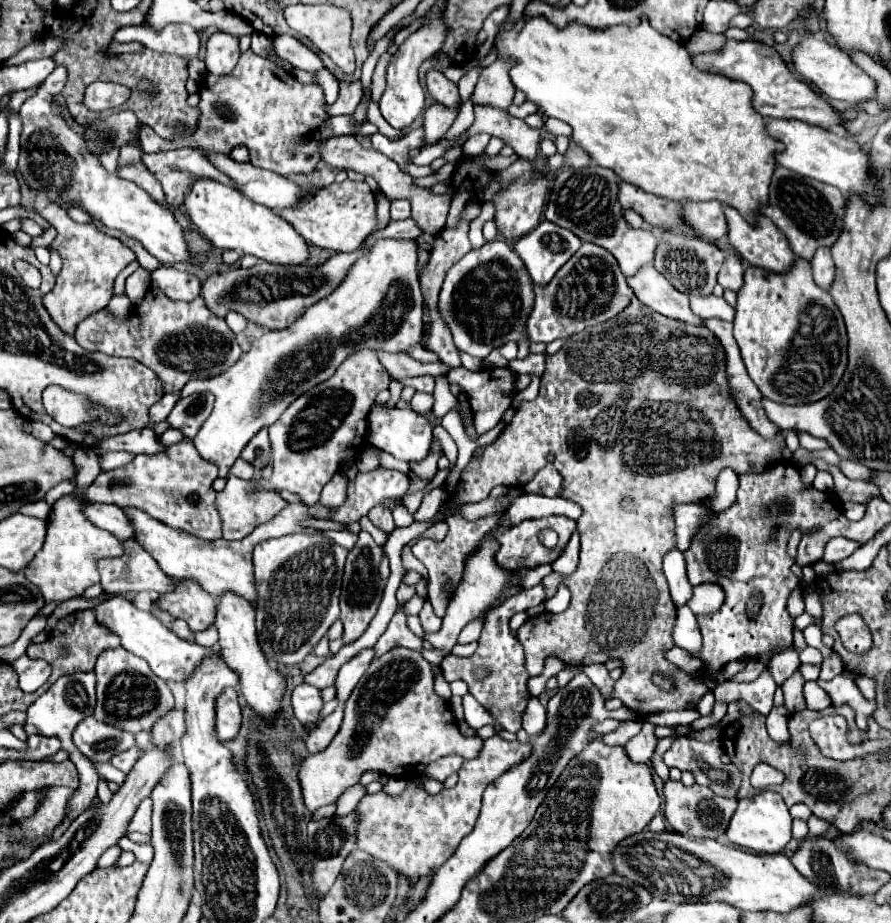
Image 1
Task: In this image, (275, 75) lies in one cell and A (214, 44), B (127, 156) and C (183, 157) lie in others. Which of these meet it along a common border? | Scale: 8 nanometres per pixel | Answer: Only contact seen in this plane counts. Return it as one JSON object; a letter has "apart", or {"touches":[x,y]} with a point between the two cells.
{"A":{"touches":[229,72]},"B":{"touches":[140,146]},"C":{"touches":[174,149]}}

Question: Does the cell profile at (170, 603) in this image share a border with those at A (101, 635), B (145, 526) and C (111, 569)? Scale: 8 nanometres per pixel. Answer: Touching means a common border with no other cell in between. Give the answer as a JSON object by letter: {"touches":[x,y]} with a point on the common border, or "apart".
{"A":"apart","B":{"touches":[199,585]},"C":{"touches":[170,591]}}

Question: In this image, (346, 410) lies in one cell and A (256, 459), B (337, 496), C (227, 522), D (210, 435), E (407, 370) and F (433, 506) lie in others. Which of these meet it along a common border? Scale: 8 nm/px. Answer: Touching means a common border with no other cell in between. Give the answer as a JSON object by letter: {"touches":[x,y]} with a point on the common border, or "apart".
{"A":{"touches":[270,445]},"B":{"touches":[326,483]},"C":{"touches":[261,490]},"D":{"touches":[322,381]},"E":{"touches":[383,366]},"F":"apart"}

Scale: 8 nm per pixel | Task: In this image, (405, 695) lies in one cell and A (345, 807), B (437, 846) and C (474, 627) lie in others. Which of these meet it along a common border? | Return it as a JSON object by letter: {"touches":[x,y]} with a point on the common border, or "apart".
{"A":{"touches":[344,790]},"B":{"touches":[479,753]},"C":"apart"}

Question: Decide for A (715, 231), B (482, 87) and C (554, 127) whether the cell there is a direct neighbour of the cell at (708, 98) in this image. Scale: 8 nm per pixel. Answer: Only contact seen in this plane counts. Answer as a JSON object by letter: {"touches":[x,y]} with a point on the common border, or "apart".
{"A":{"touches":[704,201]},"B":{"touches":[510,69]},"C":{"touches":[563,121]}}

